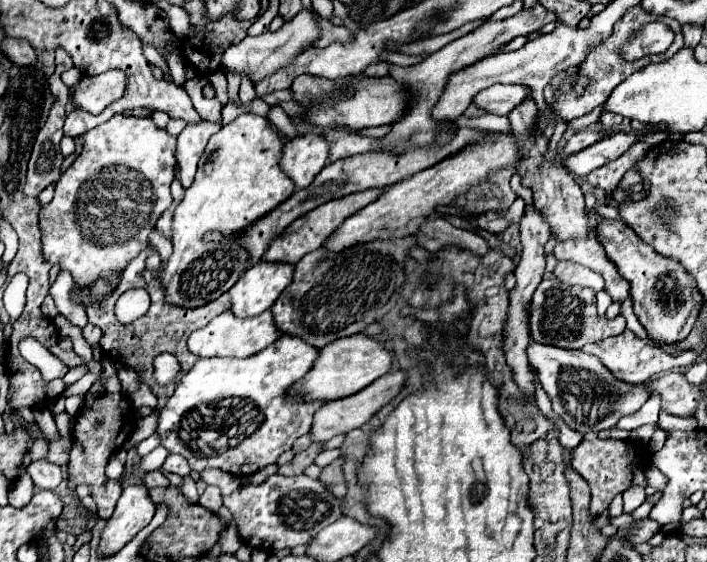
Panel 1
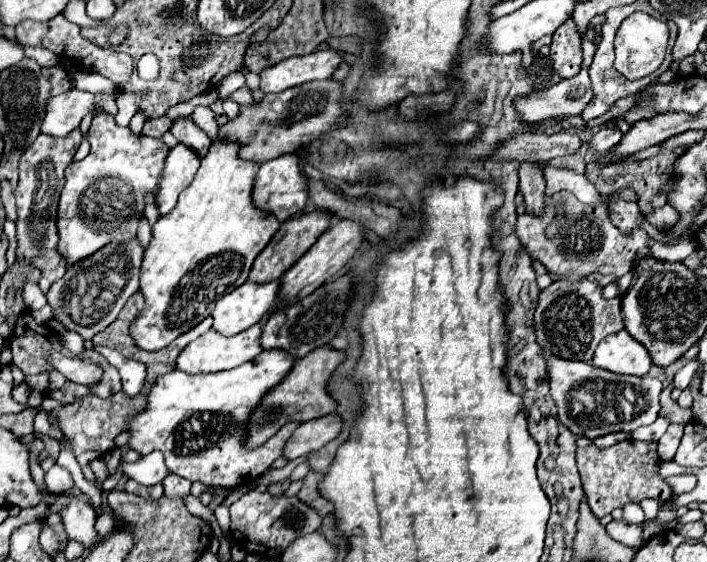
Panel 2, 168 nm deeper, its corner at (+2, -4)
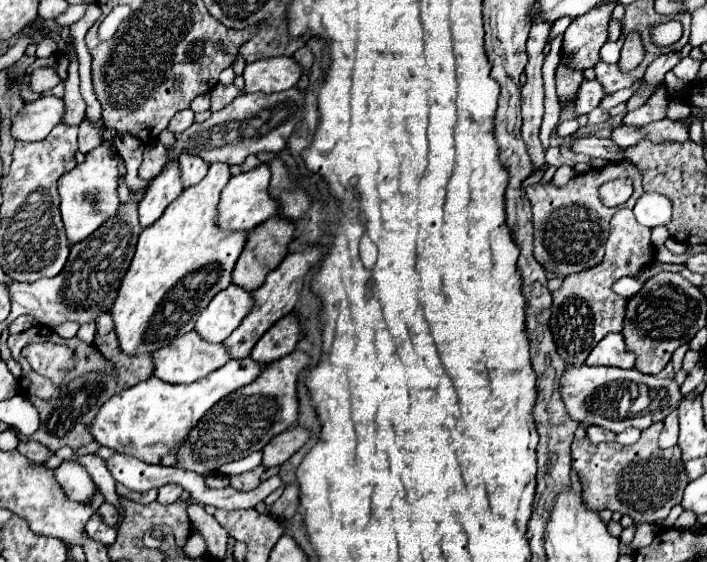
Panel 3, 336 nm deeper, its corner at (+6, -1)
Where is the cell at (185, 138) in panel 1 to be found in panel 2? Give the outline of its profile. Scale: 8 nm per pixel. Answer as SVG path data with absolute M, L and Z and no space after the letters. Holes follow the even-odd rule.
M178 143L174 149L168 151L162 181L158 183L158 195L156 195L156 207L160 215L166 215L168 211L174 209L178 195L192 183L198 167L200 159L192 155L190 147Z

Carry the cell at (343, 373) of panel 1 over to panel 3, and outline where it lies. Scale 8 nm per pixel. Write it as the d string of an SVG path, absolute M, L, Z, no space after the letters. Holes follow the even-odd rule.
M294 350L292 354L268 364L252 384L220 400L216 408L212 408L212 412L208 412L200 420L200 424L190 432L188 440L180 446L176 466L204 474L218 468L220 464L246 458L248 454L264 448L276 434L288 430L300 414L296 380L308 366L308 362L308 354Z

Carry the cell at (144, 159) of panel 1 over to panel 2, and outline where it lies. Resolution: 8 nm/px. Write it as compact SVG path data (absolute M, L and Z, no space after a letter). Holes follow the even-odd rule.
M98 113L88 131L88 141L92 145L90 155L82 161L72 163L66 169L66 185L62 189L60 207L58 207L58 233L60 245L58 251L72 265L78 259L84 259L96 253L110 241L128 243L136 237L136 227L144 213L144 195L156 195L156 181L160 181L160 169L164 169L164 159L168 155L168 147L162 139L154 137L136 137L128 127L118 127L112 115Z

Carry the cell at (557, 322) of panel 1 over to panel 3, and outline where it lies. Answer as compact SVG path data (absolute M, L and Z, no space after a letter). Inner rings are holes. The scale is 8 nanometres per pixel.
M618 210L610 220L610 236L606 242L604 260L596 268L566 276L562 286L552 292L552 316L548 326L558 354L568 366L582 366L600 338L622 330L626 300L614 294L610 286L622 276L634 276L640 268L652 262L652 256L654 248L650 242L650 228L640 226L632 210Z

